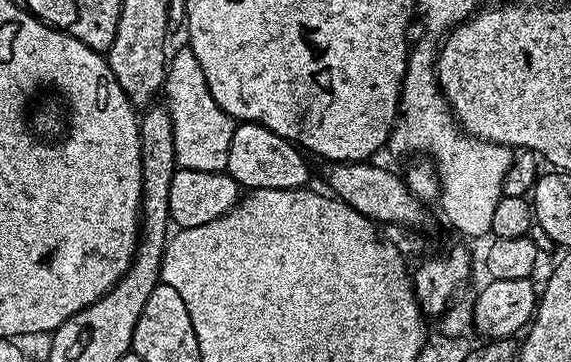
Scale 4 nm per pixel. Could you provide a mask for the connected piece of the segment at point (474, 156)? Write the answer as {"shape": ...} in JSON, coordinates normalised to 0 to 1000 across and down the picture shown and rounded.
{"shape":[[[725,130],[716,149],[716,180],[709,196],[709,224],[702,240],[702,293],[694,343],[688,345],[685,398],[697,423],[723,420],[743,425],[764,456],[767,503],[772,506],[769,566],[779,583],[786,619],[800,641],[814,652],[856,652],[863,638],[860,602],[867,597],[867,569],[874,569],[881,525],[881,503],[888,492],[888,470],[902,428],[900,412],[888,398],[869,398],[851,387],[835,387],[823,376],[800,340],[786,304],[786,285],[772,240],[765,235],[765,193],[762,185],[760,135]]]}

